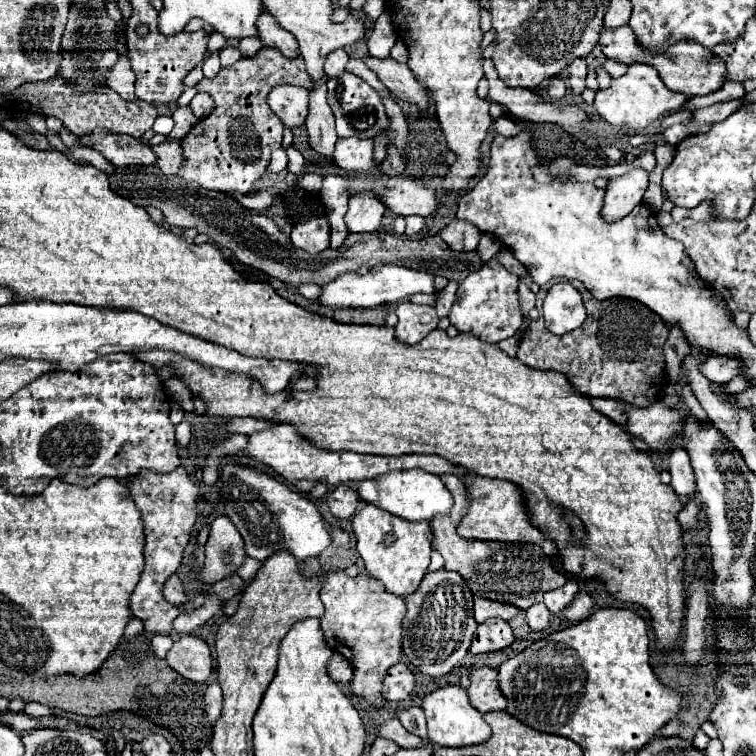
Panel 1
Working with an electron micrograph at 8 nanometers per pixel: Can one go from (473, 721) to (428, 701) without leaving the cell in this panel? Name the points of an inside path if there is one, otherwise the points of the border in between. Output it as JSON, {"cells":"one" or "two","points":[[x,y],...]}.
{"cells":"one","points":[[451,716]]}

